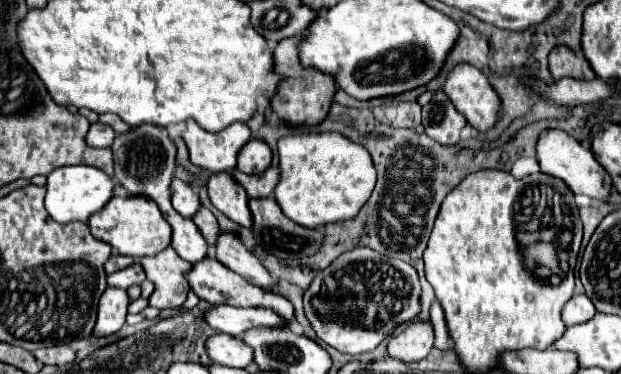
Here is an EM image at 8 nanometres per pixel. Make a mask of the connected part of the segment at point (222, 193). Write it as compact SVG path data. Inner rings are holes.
M226 172L214 174L208 180L208 196L210 196L210 202L222 214L226 214L232 222L236 222L244 228L252 226L252 214L248 208L246 190L242 190L242 186L238 182L234 182L234 178L230 174L226 174Z

